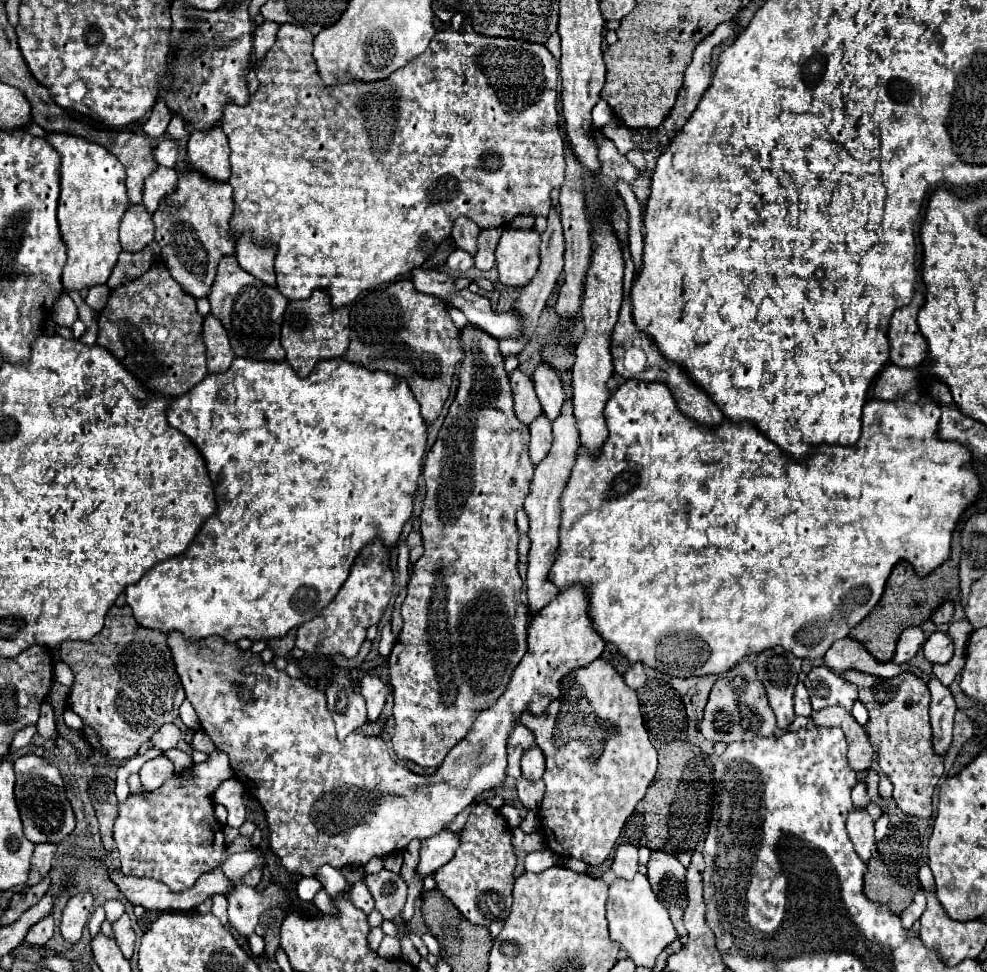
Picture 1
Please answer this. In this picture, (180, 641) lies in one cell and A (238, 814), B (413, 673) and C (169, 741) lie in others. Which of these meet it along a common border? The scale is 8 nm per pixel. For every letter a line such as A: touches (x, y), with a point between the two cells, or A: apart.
A: touches (241, 782)
B: touches (497, 699)
C: apart

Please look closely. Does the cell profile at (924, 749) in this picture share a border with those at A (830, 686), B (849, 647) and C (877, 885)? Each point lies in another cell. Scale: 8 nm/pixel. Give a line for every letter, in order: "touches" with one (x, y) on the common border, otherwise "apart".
A: touches (852, 683)
B: touches (883, 676)
C: touches (908, 814)

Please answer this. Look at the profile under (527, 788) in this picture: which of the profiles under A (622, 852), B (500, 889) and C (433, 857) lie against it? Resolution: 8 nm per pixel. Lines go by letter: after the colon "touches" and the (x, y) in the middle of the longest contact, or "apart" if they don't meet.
A: apart
B: apart
C: apart

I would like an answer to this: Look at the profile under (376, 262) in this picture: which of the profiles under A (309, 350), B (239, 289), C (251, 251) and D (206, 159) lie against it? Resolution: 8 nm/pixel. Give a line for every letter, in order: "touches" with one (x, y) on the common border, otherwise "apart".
A: touches (324, 293)
B: touches (282, 294)
C: touches (263, 247)
D: touches (229, 148)

